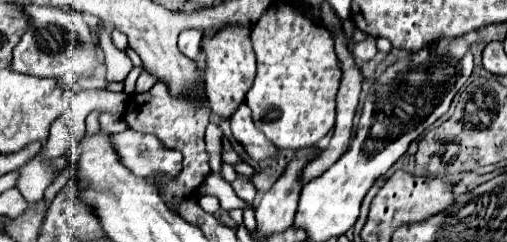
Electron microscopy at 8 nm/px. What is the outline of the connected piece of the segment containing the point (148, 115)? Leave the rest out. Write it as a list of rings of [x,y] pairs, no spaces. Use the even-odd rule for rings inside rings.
[[[156,82],[152,86],[152,90],[148,90],[144,94],[134,94],[128,104],[124,118],[130,128],[134,128],[138,132],[156,134],[164,146],[170,146],[170,148],[176,148],[182,152],[182,172],[180,172],[178,180],[170,180],[170,184],[164,182],[164,186],[162,186],[162,182],[150,180],[154,186],[158,186],[160,196],[166,200],[166,204],[172,210],[176,210],[176,206],[182,198],[191,196],[204,182],[204,178],[210,174],[208,152],[206,152],[206,144],[204,144],[204,130],[208,124],[208,116],[210,116],[210,108],[208,108],[206,100],[194,102],[190,98],[176,98],[170,94],[170,90],[164,82]]]

